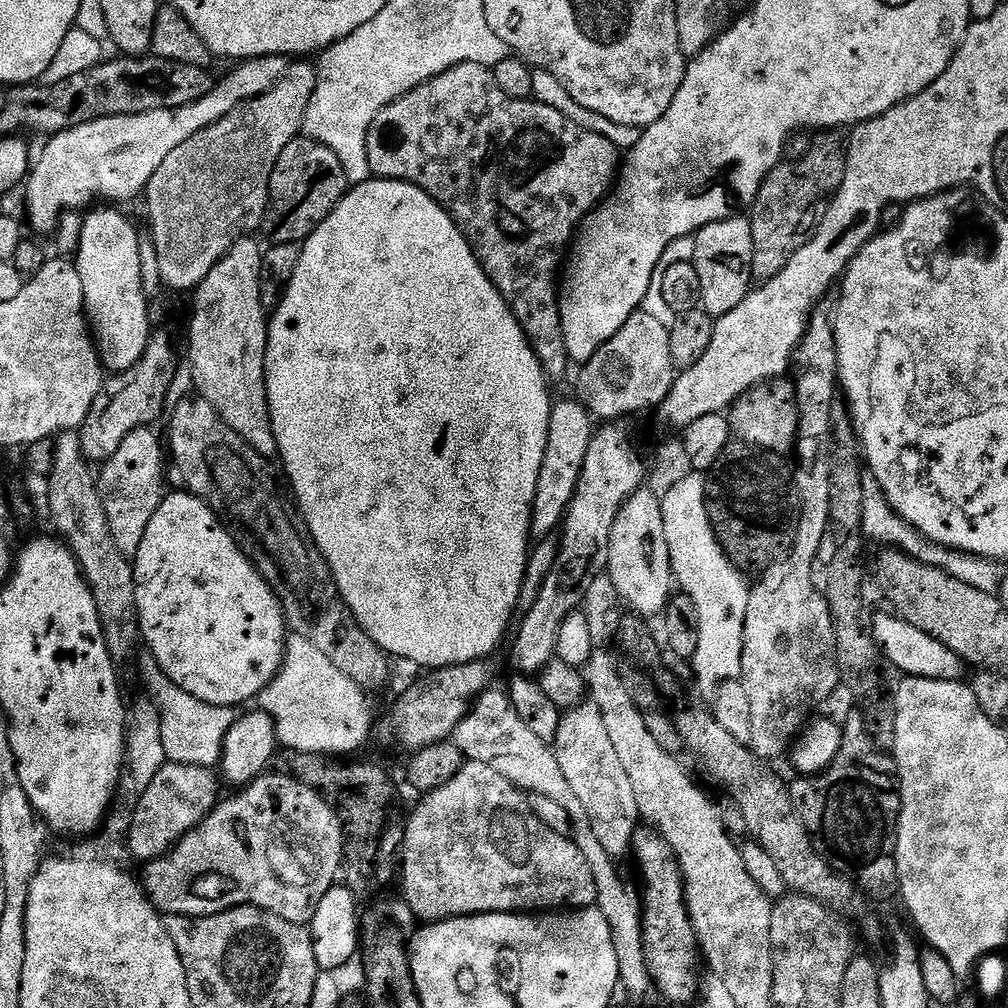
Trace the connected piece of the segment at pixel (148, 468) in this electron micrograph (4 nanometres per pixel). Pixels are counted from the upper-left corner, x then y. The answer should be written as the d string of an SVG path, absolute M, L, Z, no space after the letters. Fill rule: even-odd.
M151 427L135 428L130 434L126 434L126 438L122 442L122 446L118 446L118 450L114 454L114 458L110 458L98 472L98 487L100 489L100 498L102 506L106 512L106 522L110 526L110 538L114 538L114 546L118 546L118 550L124 556L129 558L135 557L138 546L142 546L142 537L146 535L146 526L150 526L150 518L154 518L154 514L158 510L158 506L166 495L164 489L164 460L166 464L166 454L160 450L162 448L162 440L152 433Z

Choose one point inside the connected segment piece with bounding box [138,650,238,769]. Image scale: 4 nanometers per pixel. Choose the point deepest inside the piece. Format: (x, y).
(193, 732)

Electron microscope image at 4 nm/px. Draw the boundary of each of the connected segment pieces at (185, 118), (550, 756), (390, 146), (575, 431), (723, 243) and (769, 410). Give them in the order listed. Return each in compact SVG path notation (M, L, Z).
M257 56L255 60L237 63L233 67L236 69L224 81L220 80L205 97L189 105L102 117L53 135L47 141L49 144L44 153L33 163L26 181L28 220L33 230L52 234L67 212L88 210L97 202L132 200L139 192L141 195L150 178L154 178L158 166L162 166L182 142L214 126L214 122L226 118L230 110L269 92L286 75L289 67L289 61L283 56Z
M489 690L484 692L476 703L468 709L460 725L454 733L454 742L460 747L460 753L468 762L482 762L482 766L490 766L490 770L498 770L502 778L533 796L542 795L558 802L569 812L572 820L572 833L582 858L590 866L590 874L594 874L596 887L595 907L599 908L602 918L610 925L610 938L614 938L614 955L618 957L620 984L633 996L640 1000L654 985L648 974L646 954L644 953L644 917L642 915L642 900L628 889L626 881L620 877L616 869L617 861L602 850L602 842L594 838L594 830L586 818L586 810L582 810L582 802L574 790L570 790L570 782L566 782L566 774L562 774L562 766L558 766L555 751L549 745L537 738L534 733L518 718L518 710L514 710L511 695Z
M459 64L430 78L424 84L419 84L417 88L410 90L402 98L390 102L390 106L383 108L378 114L378 118L374 118L374 122L370 126L366 138L366 150L370 158L370 170L373 177L381 180L404 180L407 184L416 184L452 215L452 220L460 227L460 233L468 239L468 245L484 268L485 274L491 278L493 286L500 291L502 298L508 303L508 308L514 314L514 318L520 324L520 329L526 334L534 354L540 359L545 376L549 381L556 382L567 374L568 368L570 369L566 338L562 334L558 273L561 271L566 249L573 243L574 233L584 223L588 213L609 195L610 189L617 179L622 156L609 140L602 138L602 134L594 134L590 130L579 128L574 121L560 111L559 107L552 105L551 108L548 104L539 104L538 100L536 98L531 100L510 98L506 94L502 94L502 90L498 90L498 82L494 78L491 68L486 68L482 64Z
M579 399L564 400L561 404L560 401L553 403L546 454L542 462L542 470L538 474L538 490L532 507L530 536L533 541L549 539L563 525L564 514L574 498L578 478L586 462L586 450L590 450L593 431L594 417Z
M741 214L729 220L719 220L708 224L695 233L696 258L700 283L700 308L713 318L730 314L738 302L748 297L754 287L752 279L752 259L754 258L754 238L752 221Z
M788 378L779 380L767 380L765 384L759 384L742 394L728 409L726 417L731 428L731 435L744 446L751 446L764 454L775 454L784 458L784 455L791 453L796 447L796 435L800 429L800 407L796 405L796 388L793 381Z

